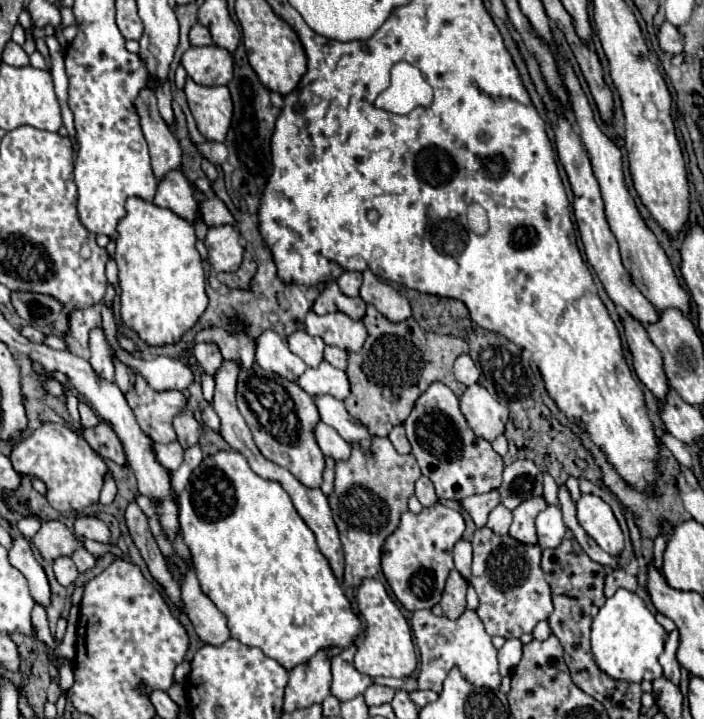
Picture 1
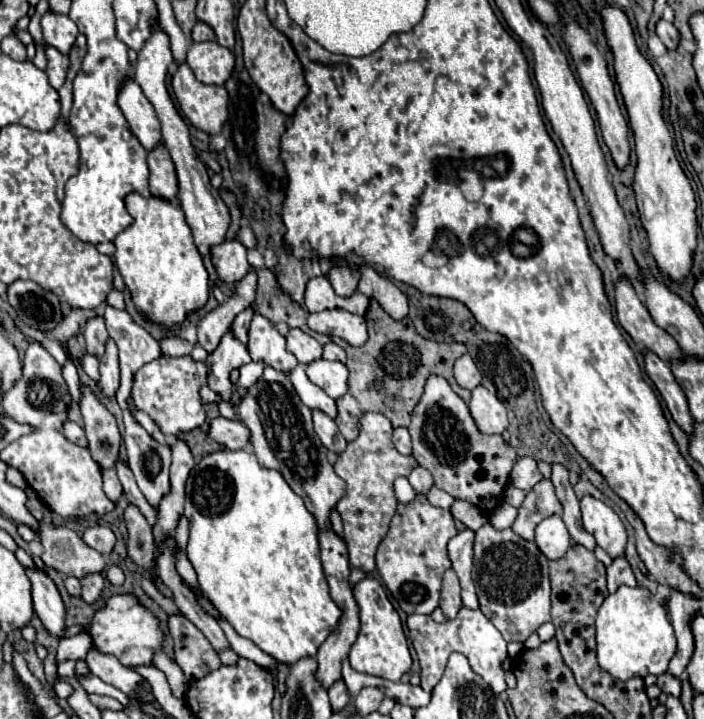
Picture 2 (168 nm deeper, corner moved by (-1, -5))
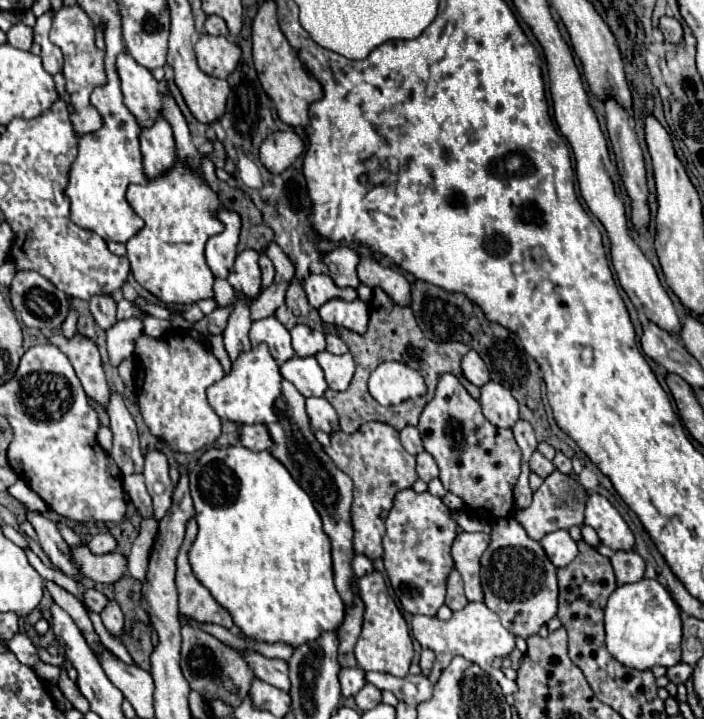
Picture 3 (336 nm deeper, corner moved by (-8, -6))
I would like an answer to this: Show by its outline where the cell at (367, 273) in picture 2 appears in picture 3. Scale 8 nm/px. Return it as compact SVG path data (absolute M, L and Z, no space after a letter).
M360 257L358 277L368 287L382 287L396 305L410 305L410 285L402 273L390 267L382 267L372 257Z

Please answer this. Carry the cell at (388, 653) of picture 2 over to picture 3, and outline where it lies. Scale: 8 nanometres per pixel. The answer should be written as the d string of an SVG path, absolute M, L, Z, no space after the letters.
M374 571L366 577L360 577L358 579L358 593L366 605L362 633L360 633L356 649L354 649L358 665L364 671L382 671L382 673L390 673L394 677L406 677L408 667L414 657L412 639L410 639L410 631L408 631L408 625L406 625L402 613L398 611L394 599L388 595L388 587L384 583L384 577L378 571Z

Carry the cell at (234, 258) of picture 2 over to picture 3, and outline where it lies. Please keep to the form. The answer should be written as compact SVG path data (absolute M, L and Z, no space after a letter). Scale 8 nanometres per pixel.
M246 249L238 253L230 275L228 283L238 291L244 293L252 299L258 297L260 293L260 267L258 267L258 253L254 249Z

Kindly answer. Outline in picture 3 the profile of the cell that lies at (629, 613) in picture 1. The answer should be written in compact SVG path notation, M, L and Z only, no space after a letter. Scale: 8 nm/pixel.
M640 579L638 583L616 587L604 609L604 629L608 651L626 667L644 671L662 665L668 669L680 661L680 609L668 589L654 579Z

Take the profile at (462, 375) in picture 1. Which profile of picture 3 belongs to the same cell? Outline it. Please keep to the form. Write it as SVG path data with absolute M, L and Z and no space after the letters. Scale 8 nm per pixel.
M470 349L464 355L464 359L462 359L462 373L476 387L484 387L490 381L488 367L484 365L484 361L480 359L480 355L474 349Z

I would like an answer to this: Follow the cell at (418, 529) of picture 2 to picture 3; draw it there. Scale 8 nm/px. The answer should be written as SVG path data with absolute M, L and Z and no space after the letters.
M412 489L396 493L394 507L386 519L384 567L396 597L408 613L436 615L438 607L444 605L446 579L454 569L450 547L456 537L456 529L458 523L440 497L434 497L428 491L414 493Z

